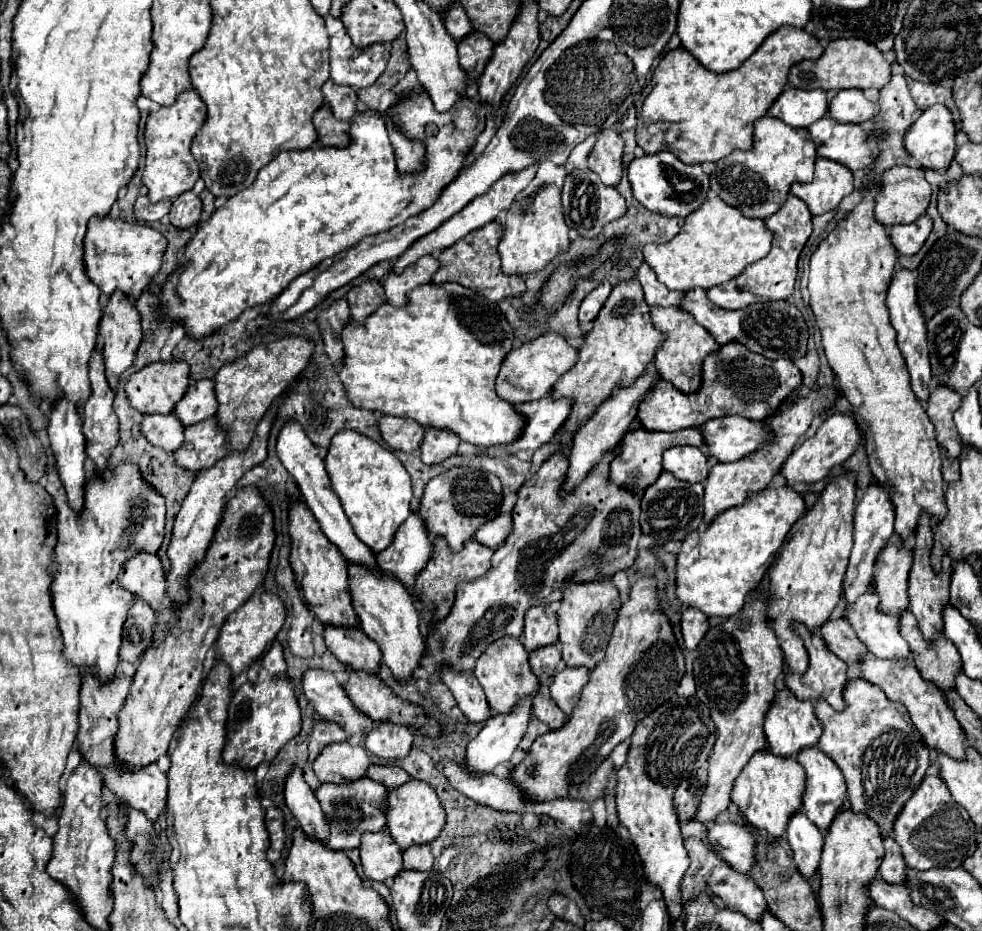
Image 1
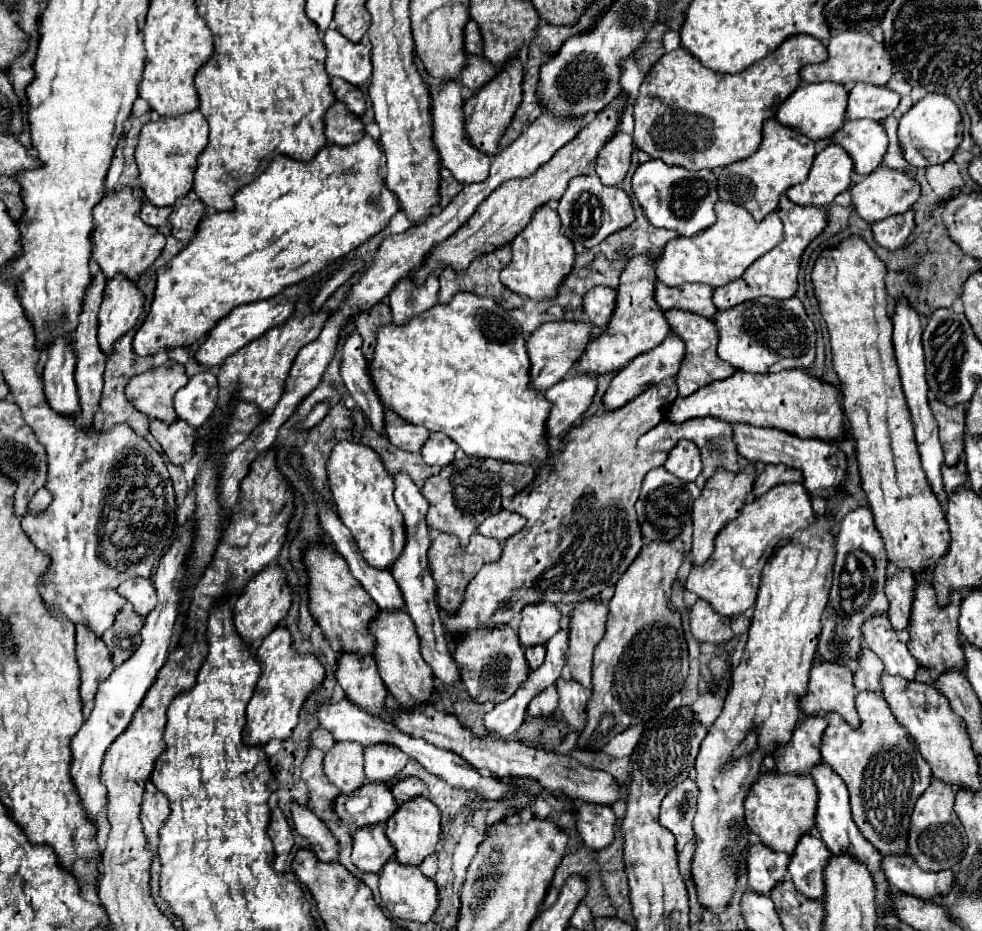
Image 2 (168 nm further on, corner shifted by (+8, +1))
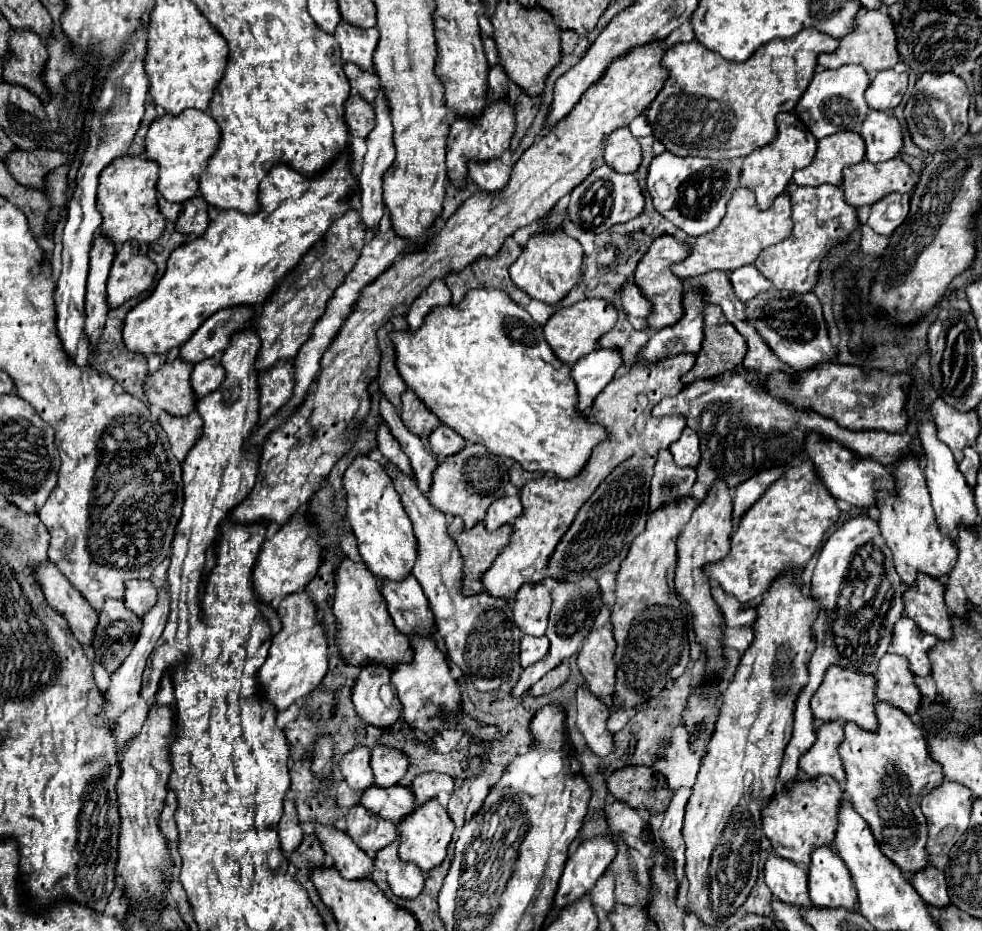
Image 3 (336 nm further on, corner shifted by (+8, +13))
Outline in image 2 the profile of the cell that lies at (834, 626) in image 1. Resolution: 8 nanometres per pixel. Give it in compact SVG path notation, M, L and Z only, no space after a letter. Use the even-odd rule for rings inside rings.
M865 647L861 653L861 659L859 659L857 673L855 673L855 689L883 695L883 689L881 689L883 671L885 671L885 667L883 667L881 659L871 649Z

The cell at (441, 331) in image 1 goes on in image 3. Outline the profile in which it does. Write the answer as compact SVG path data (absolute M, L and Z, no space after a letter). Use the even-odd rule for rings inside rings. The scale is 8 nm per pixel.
M471 289L465 295L465 299L457 305L451 303L451 305L445 305L445 307L433 307L427 313L423 325L417 331L411 331L411 329L407 329L407 331L389 331L389 335L391 335L389 339L393 343L393 349L395 349L395 365L397 365L397 371L399 371L401 379L407 383L407 389L411 389L417 395L417 399L431 413L435 413L441 419L441 423L455 429L469 443L481 443L489 451L495 451L495 455L515 459L527 471L541 471L541 473L547 473L547 475L555 475L559 479L571 479L583 469L583 465L587 463L587 459L591 455L591 449L607 437L603 427L587 423L587 419L577 413L577 407L575 407L577 391L575 391L575 383L569 375L571 369L567 365L561 365L559 359L555 359L553 351L547 347L547 341L543 339L541 325L537 325L523 307L513 303L511 297L505 291L499 291L499 289Z

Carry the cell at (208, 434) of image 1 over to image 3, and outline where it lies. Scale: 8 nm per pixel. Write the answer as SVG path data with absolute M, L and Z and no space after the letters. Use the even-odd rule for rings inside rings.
M293 363L273 367L267 375L259 375L259 425L273 415L293 391Z

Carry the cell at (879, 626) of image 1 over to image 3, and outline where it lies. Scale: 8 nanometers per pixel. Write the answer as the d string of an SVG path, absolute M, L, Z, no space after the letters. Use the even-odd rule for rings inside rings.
M905 615L895 623L893 627L893 641L889 647L889 653L903 655L909 661L909 667L915 675L925 677L931 671L927 651L937 643L935 635L929 635L921 631L911 619Z

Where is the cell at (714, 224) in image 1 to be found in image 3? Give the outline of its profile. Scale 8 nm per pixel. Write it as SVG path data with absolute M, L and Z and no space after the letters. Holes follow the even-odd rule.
M737 187L727 203L727 213L725 213L723 221L713 231L691 239L689 255L683 261L673 263L671 271L679 279L697 277L697 275L703 275L713 269L731 273L743 265L753 263L761 249L783 241L787 235L791 235L791 229L793 229L791 203L789 203L787 195L779 195L767 211L759 211L755 205L755 193L747 191L743 187Z

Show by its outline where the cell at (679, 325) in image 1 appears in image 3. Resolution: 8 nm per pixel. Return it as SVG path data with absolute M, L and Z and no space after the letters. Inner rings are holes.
M703 305L703 343L701 343L701 351L697 353L695 365L691 367L691 371L687 371L681 381L685 385L699 381L699 379L713 379L725 371L735 369L737 365L741 365L745 353L747 353L747 343L745 339L739 335L739 331L735 331L735 327L731 327L731 323L727 323L727 319L723 319L723 311L719 311L719 307L715 305Z

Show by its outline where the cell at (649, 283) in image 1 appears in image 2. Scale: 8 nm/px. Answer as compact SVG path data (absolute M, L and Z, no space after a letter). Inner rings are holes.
M657 281L657 293L655 299L663 311L669 309L681 309L689 313L703 315L707 319L715 317L715 303L711 299L713 287L707 287L705 283L683 283L679 287L667 287L661 281Z

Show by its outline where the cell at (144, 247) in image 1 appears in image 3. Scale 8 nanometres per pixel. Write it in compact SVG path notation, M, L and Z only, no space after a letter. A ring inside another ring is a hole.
M129 157L115 159L111 167L103 169L99 177L99 191L97 191L97 211L103 217L101 235L107 237L113 245L123 245L127 241L137 241L139 247L155 243L165 229L165 219L157 207L157 163L145 161L143 157Z

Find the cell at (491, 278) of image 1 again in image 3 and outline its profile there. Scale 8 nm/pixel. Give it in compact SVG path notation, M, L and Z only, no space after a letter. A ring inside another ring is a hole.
M509 237L497 255L493 257L479 257L463 271L451 271L451 275L445 277L445 283L453 295L453 303L459 303L469 289L477 287L495 287L509 293L509 297L525 307L531 297L523 293L519 287L515 287L507 275L507 267L521 255L521 245Z

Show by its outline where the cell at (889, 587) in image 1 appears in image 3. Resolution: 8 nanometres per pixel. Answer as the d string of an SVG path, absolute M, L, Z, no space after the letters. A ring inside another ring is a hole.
M917 573L913 585L903 593L905 615L919 625L919 629L937 635L939 639L951 637L951 613L943 603L945 585L925 573Z

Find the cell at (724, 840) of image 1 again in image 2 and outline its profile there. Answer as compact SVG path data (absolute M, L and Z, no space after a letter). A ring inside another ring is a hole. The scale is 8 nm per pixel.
M749 845L747 877L755 893L769 895L787 877L789 855L777 853L765 845Z

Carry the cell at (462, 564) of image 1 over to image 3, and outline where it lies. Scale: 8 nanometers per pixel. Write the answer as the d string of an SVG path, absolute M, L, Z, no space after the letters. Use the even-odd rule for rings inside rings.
M455 517L449 525L449 535L463 557L463 595L475 595L481 591L479 575L483 575L501 547L509 541L511 525L503 525L499 531L487 533L485 525L477 523L473 529L465 531L463 521Z

